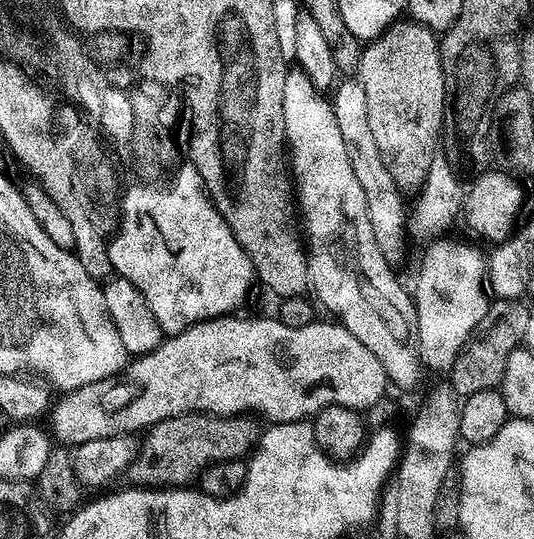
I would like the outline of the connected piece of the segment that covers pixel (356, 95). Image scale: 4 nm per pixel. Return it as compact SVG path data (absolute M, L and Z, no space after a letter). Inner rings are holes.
M357 78L343 80L346 81L343 84L341 81L332 92L336 126L340 126L340 135L344 138L344 150L348 150L352 170L360 181L360 190L364 190L368 218L371 219L376 243L390 263L398 266L402 255L406 252L406 246L408 247L406 232L408 208L406 204L402 205L403 193L396 186L392 174L388 174L388 166L384 166L380 150L376 150L376 138L372 138L371 127L368 126L367 95L364 94L361 80Z

